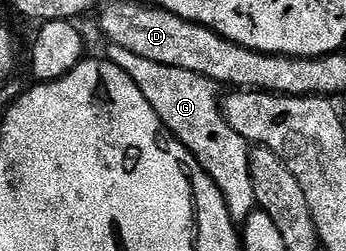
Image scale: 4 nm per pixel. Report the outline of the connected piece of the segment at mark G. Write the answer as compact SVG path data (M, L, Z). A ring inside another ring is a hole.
M111 45L108 50L108 53L105 53L106 60L121 67L121 71L125 71L125 75L129 75L133 83L137 83L141 95L149 99L149 107L157 111L163 126L195 156L199 166L209 175L209 179L213 179L213 183L225 199L227 210L233 220L236 223L246 222L257 209L253 195L253 179L249 175L249 155L252 146L241 135L237 135L237 131L233 131L233 127L229 127L229 123L223 117L220 86L205 75L197 75L197 71L185 71L182 67L165 67L165 63L153 63L153 59L141 59L141 55L133 55L133 51L125 51L125 47Z

